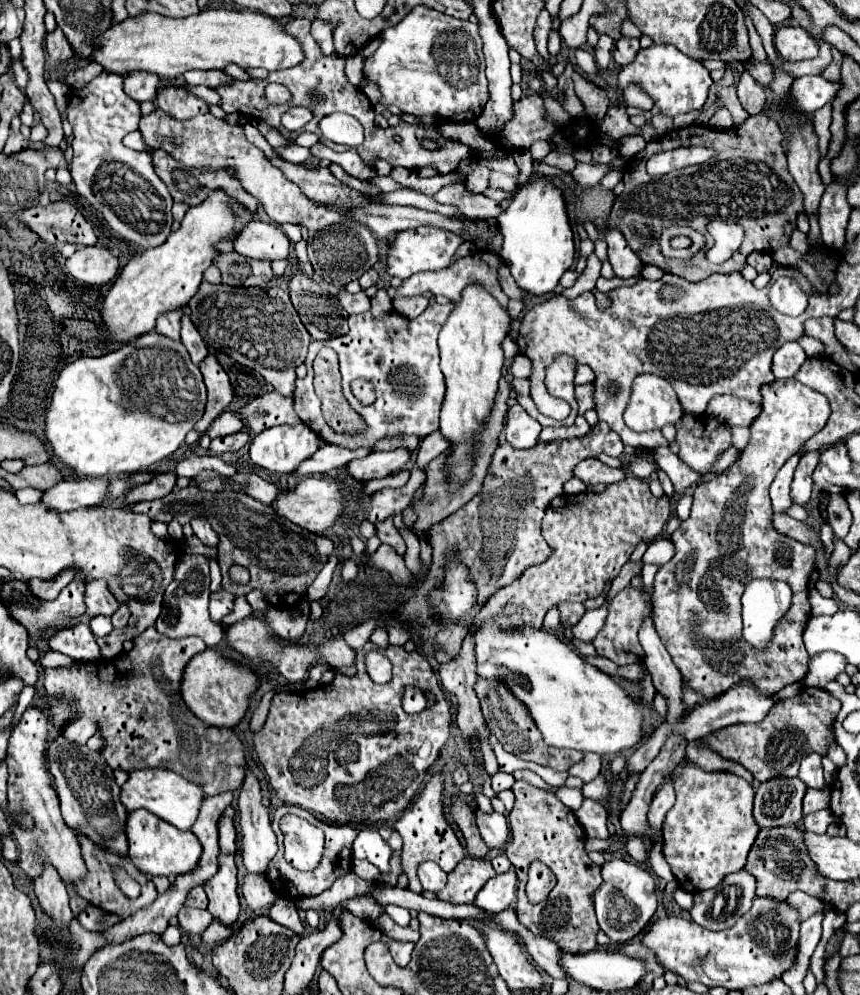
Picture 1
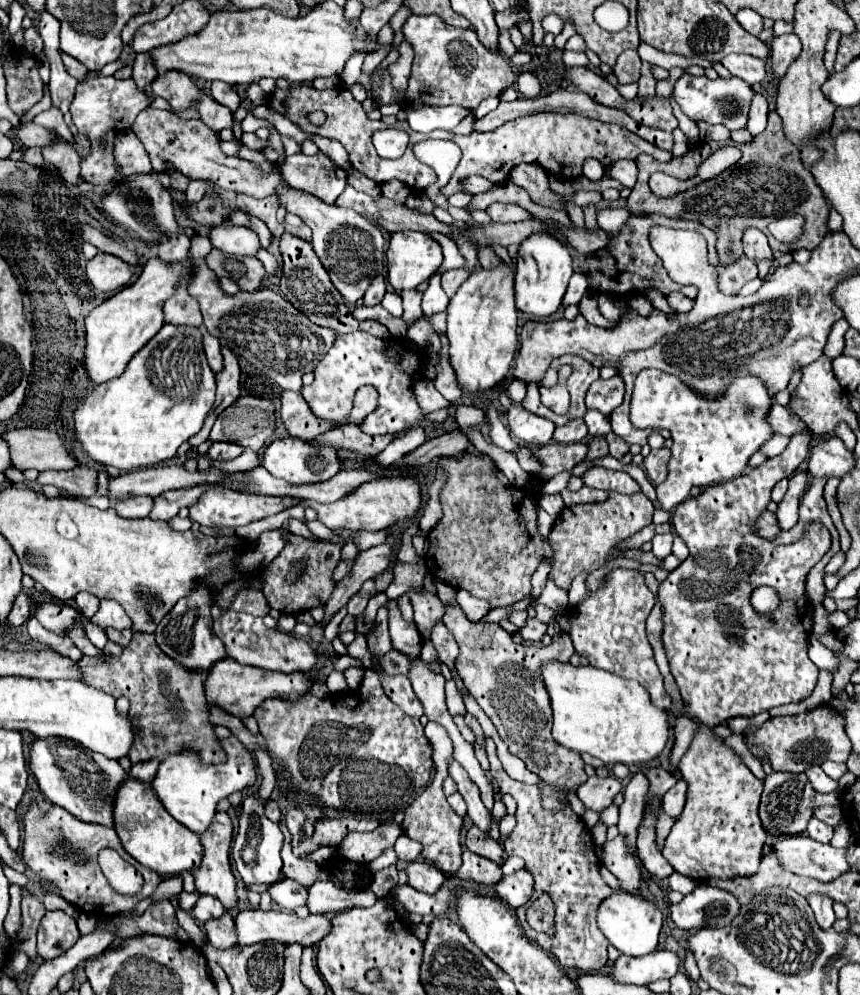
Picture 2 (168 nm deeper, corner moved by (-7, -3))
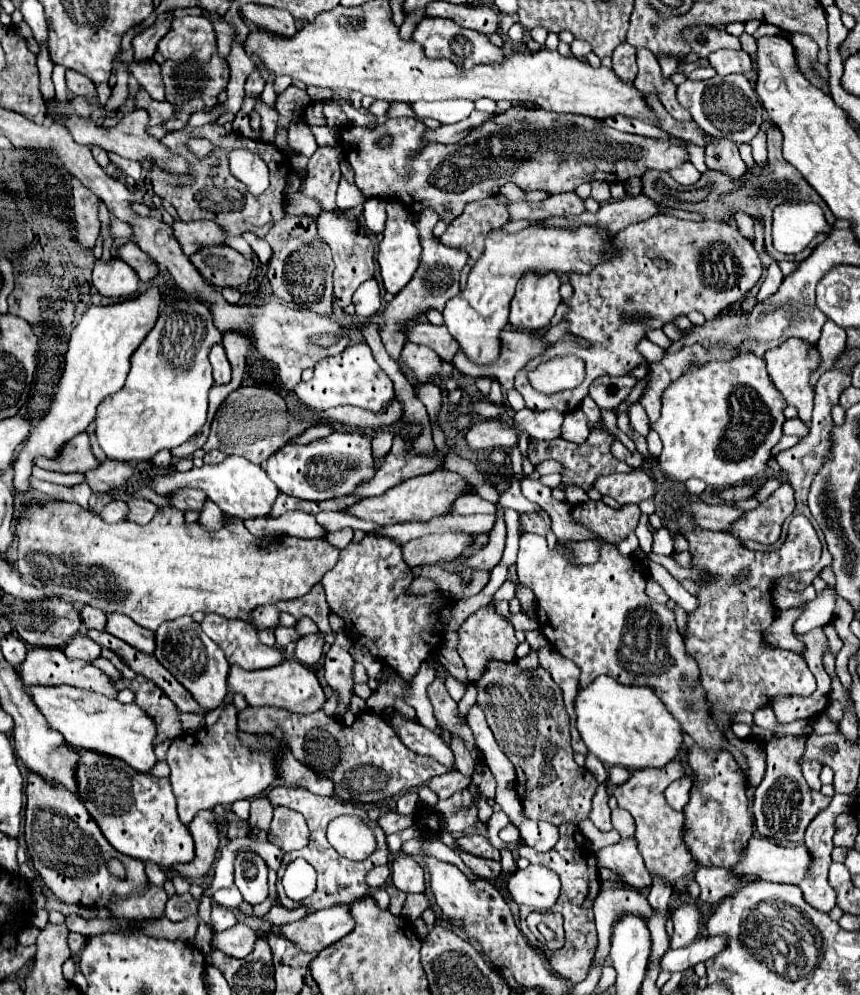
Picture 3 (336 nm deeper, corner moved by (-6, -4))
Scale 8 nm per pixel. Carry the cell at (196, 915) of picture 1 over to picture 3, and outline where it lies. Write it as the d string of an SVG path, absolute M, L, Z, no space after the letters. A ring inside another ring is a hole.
M237 923L235 927L213 935L213 945L217 945L223 953L235 959L247 957L255 949L255 943L257 943L257 933L243 923Z

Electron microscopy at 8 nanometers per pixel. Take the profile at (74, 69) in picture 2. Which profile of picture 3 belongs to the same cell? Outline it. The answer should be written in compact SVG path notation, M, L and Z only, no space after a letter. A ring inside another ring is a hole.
M67 71L67 89L69 89L73 95L85 97L85 99L91 99L91 97L97 95L95 85L91 83L91 79L87 79L85 75L75 73L75 71Z

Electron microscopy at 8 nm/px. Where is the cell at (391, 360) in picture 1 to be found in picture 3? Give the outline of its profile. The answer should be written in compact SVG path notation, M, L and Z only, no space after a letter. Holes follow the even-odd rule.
M367 343L349 345L343 353L335 355L335 357L321 359L315 365L313 379L301 381L293 391L295 391L295 395L299 397L301 403L305 403L305 405L309 405L311 409L317 409L317 411L327 411L327 409L337 407L337 405L357 405L357 407L363 407L367 411L377 413L393 397L391 379L377 365Z

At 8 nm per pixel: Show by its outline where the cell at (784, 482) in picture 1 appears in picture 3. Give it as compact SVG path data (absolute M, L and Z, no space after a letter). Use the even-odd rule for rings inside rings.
M767 479L764 482L762 482L758 488L758 491L756 493L756 499L759 502L763 502L775 491L775 489L779 488L781 485L781 482L776 479Z

